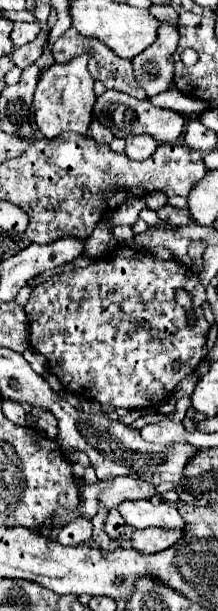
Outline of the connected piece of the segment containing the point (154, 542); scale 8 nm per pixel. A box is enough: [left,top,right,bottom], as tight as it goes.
[132,528,182,554]

